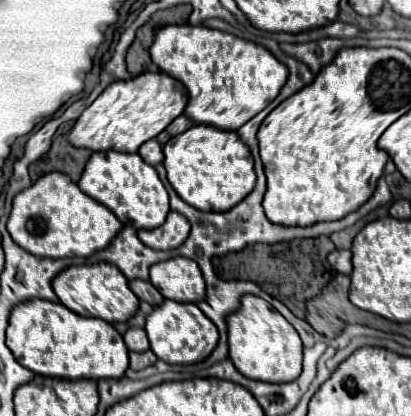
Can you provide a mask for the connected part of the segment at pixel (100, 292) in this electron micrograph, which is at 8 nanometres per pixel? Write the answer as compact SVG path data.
M108 262L70 266L52 280L52 288L58 300L72 312L80 316L102 318L110 324L126 322L138 310L138 298L134 298L134 292L128 288L126 276L116 266L110 266Z

